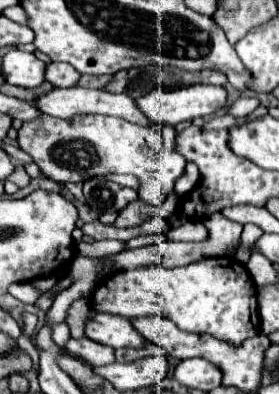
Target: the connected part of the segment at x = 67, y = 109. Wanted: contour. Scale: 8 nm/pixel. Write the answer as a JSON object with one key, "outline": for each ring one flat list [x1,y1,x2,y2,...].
{"outline":[[74,86,74,88,54,88,52,92,48,92,44,98,34,102,44,114,48,116,56,116,56,118,64,118,70,120,74,116,82,116,82,114,106,114,106,116,118,116,124,118,128,122,140,124,140,126,152,126,154,122,142,112,138,110,136,102,132,98,128,98,126,94,110,94,104,90,90,90,90,88,82,88,82,86]]}

